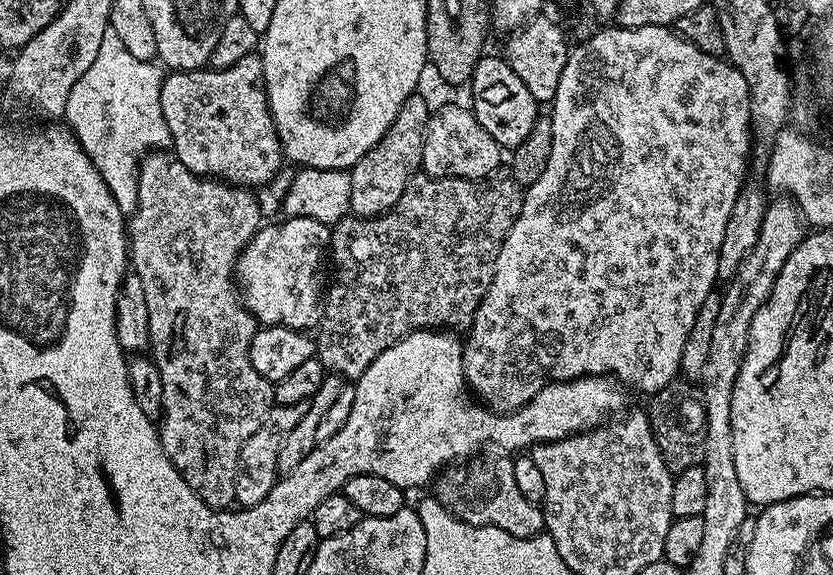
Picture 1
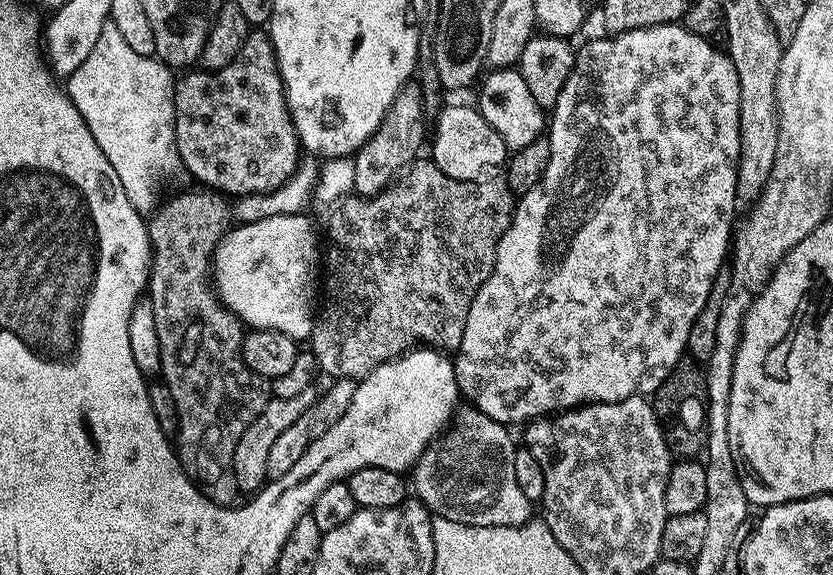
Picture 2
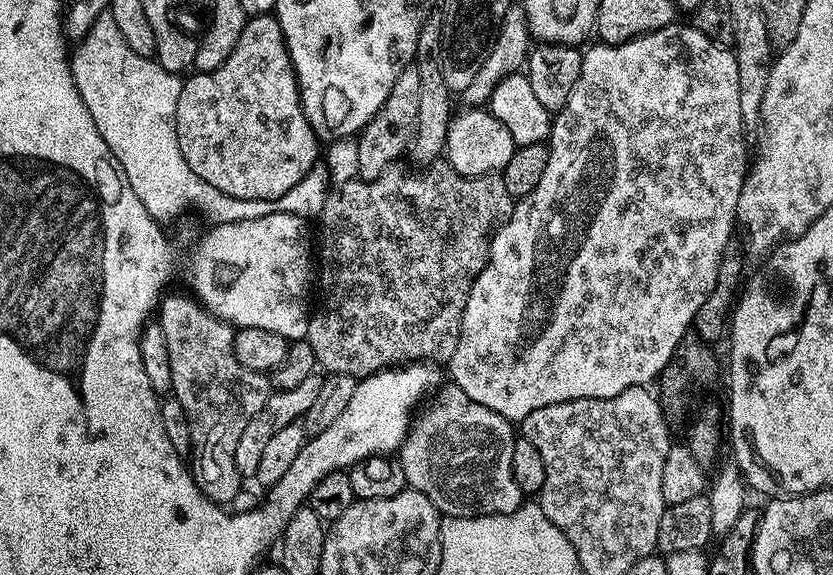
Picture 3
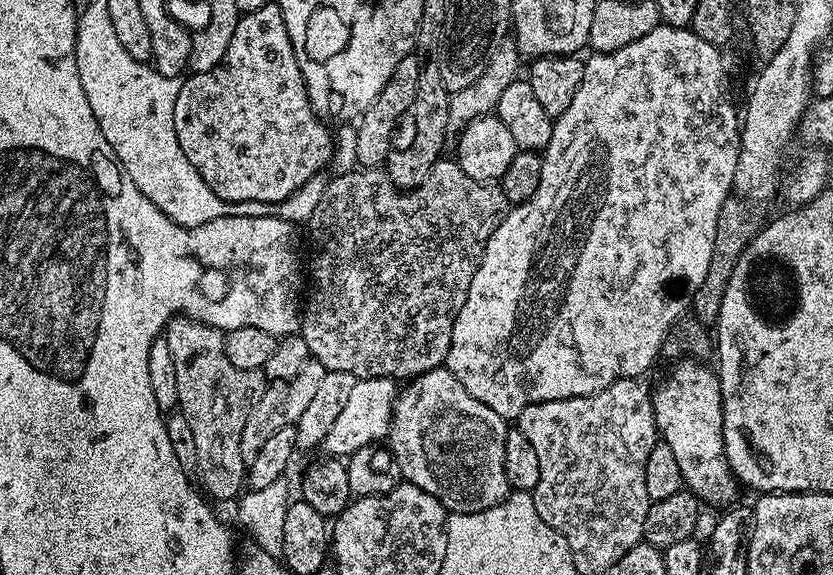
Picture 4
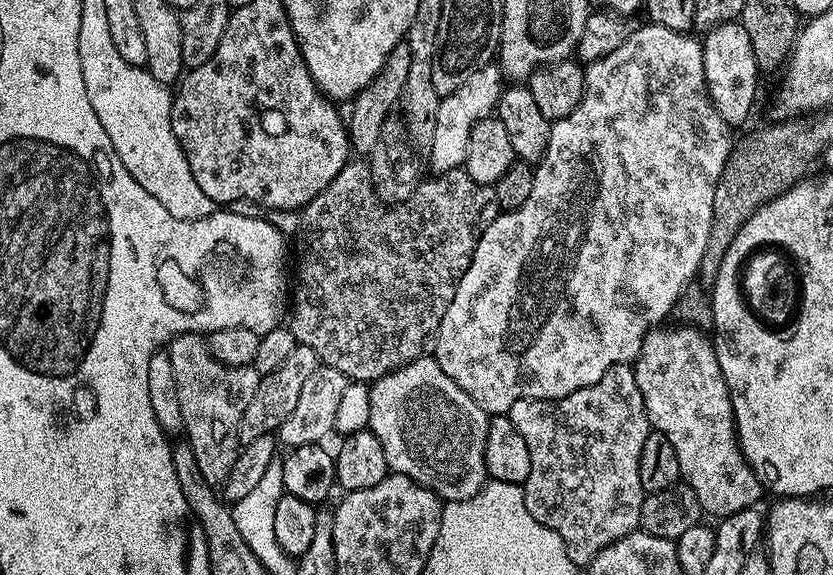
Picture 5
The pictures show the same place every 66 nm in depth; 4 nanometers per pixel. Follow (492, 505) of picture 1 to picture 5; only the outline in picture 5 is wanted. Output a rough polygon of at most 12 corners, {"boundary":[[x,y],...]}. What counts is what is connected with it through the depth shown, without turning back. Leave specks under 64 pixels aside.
{"boundary":[[428,354],[368,390],[389,469],[441,501],[486,483],[489,413]]}

